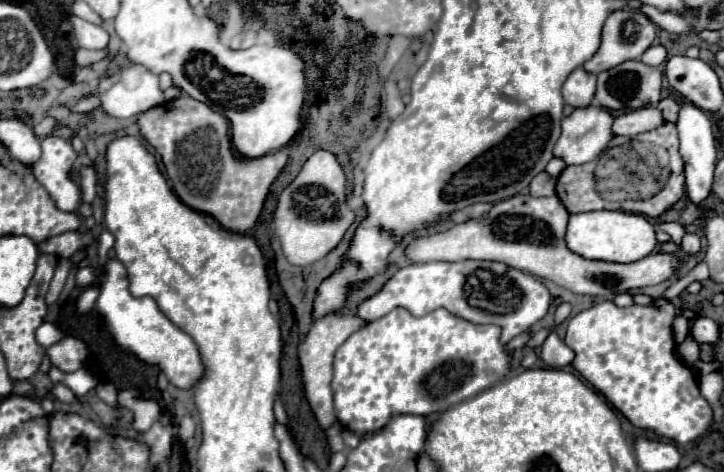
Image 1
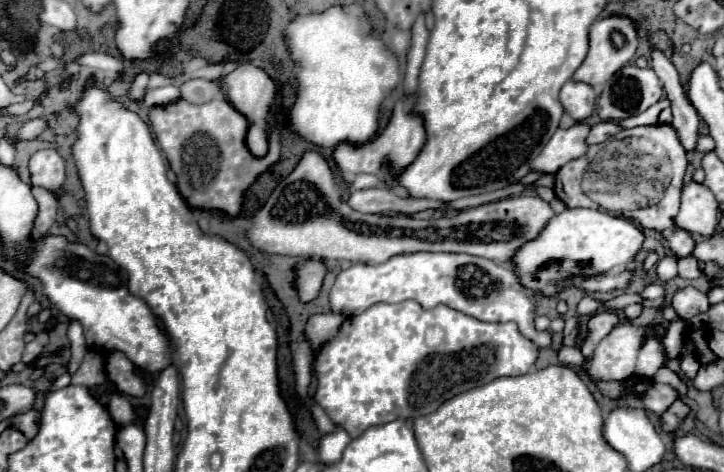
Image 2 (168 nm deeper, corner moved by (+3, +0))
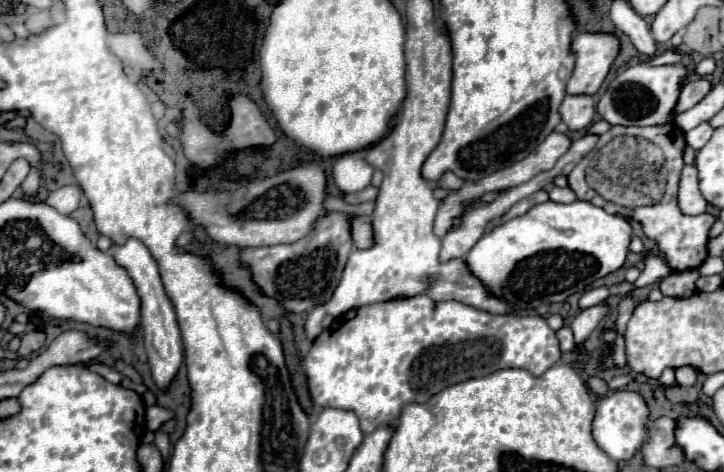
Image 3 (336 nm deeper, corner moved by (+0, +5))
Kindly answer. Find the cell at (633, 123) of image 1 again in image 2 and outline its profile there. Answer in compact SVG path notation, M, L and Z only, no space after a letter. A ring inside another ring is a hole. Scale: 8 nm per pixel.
M599 122L591 128L589 136L587 136L587 144L601 144L605 142L607 138L615 136L621 128L615 124L615 122Z

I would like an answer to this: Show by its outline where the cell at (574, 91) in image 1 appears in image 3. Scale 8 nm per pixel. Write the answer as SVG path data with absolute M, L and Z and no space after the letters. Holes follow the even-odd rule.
M566 95L560 107L562 121L572 129L580 131L592 123L594 97L592 95Z

